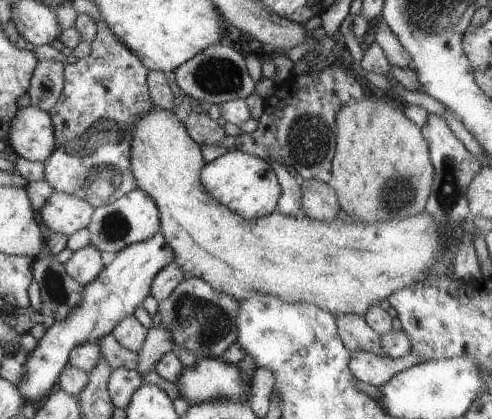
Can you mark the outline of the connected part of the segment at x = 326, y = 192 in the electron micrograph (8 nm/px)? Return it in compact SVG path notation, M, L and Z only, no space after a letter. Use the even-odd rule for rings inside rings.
M301 180L300 187L302 187L302 211L308 218L320 221L338 219L340 203L336 191L329 184L316 180Z

